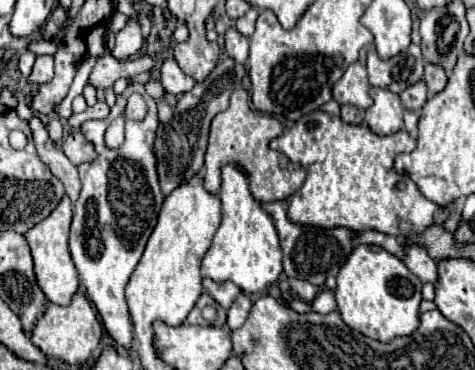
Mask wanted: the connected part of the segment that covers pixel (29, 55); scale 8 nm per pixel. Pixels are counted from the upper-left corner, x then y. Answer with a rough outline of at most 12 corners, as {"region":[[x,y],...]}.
{"region":[[30,50],[20,56],[22,76],[32,74],[36,54]]}

